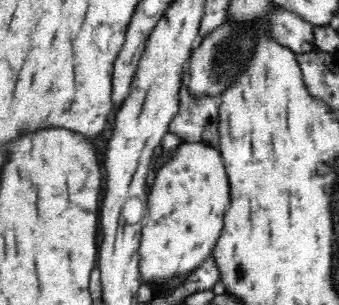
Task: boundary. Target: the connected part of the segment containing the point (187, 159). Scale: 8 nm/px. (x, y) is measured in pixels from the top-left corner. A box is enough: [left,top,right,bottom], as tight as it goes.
[139,139,230,287]

